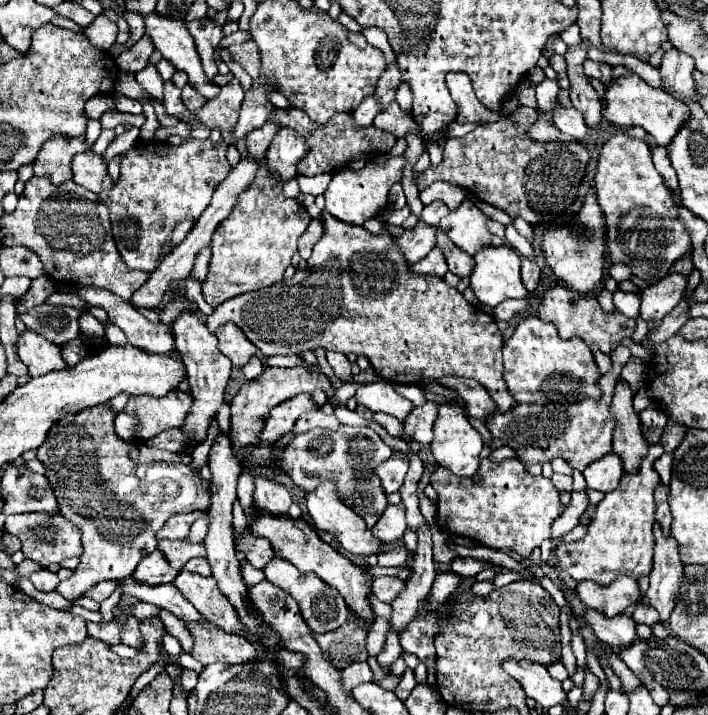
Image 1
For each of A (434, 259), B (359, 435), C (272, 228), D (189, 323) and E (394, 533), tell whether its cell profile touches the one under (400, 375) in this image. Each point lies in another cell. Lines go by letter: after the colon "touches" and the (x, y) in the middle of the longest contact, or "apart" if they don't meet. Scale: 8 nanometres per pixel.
A: touches (424, 274)
B: apart
C: touches (247, 291)
D: touches (208, 327)
E: apart

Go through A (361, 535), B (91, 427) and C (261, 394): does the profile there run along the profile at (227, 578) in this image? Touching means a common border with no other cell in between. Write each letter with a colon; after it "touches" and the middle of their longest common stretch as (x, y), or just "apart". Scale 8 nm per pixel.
A: apart
B: touches (209, 495)
C: touches (232, 449)

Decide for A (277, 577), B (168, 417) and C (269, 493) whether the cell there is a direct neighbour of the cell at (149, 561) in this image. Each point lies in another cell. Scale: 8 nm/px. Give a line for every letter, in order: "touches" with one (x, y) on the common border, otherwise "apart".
A: apart
B: apart
C: apart

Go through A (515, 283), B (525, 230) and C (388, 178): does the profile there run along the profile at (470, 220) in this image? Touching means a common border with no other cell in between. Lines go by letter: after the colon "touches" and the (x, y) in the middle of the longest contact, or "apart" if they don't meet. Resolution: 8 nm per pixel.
A: touches (481, 249)
B: apart
C: apart

